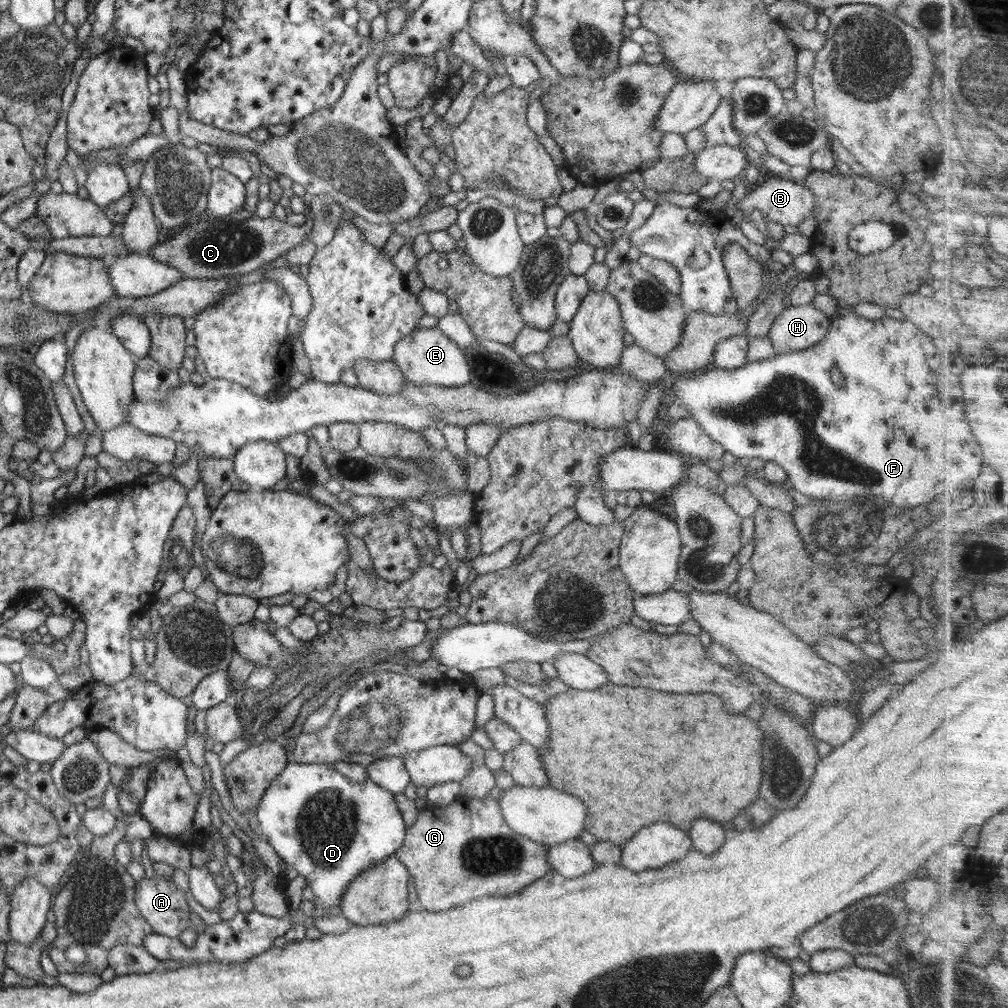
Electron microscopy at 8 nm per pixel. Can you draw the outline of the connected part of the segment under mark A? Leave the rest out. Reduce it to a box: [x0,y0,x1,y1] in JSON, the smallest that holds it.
[134,877,192,938]

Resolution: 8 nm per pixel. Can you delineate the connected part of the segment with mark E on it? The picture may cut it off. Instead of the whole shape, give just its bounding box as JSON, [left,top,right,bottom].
[394,327,471,388]

